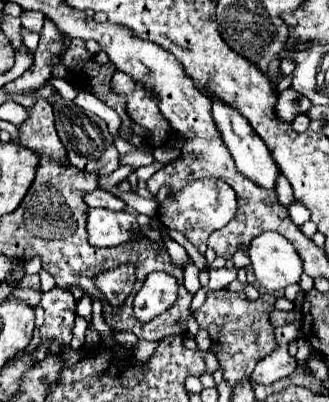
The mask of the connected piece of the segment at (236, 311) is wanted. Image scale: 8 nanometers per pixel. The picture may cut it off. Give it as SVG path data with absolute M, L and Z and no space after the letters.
M216 290L208 292L208 298L204 306L194 312L196 322L200 328L210 332L214 352L220 360L220 366L224 368L224 378L236 386L242 378L248 378L256 366L258 360L262 360L266 354L276 348L274 342L274 328L268 322L268 312L266 312L266 302L276 302L274 294L262 294L256 302L246 300L242 292L228 292L228 290Z

